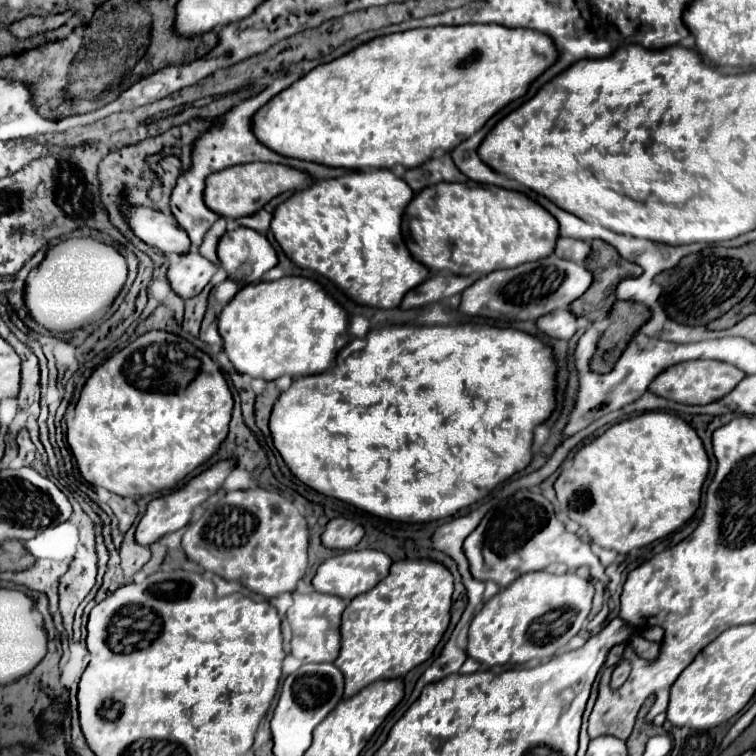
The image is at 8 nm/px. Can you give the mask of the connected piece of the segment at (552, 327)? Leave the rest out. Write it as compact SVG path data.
M570 308L550 312L550 316L542 316L542 320L538 320L536 324L548 336L562 338L562 340L570 340L574 336L576 328L578 328L576 326L576 316L574 316L574 312L570 312Z

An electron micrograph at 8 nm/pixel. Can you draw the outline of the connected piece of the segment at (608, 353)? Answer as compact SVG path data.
M618 300L610 312L610 328L602 334L598 350L592 358L594 372L610 372L618 362L618 356L626 350L626 344L636 336L636 332L650 320L652 312L646 304L640 302L622 302Z

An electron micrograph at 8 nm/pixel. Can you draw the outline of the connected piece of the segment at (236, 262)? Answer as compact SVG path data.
M244 226L228 230L220 238L220 242L218 242L218 260L220 260L220 266L228 272L228 278L242 284L242 286L258 282L264 272L268 272L270 268L274 268L278 264L276 250L268 242L268 238L258 234L252 228L244 228Z

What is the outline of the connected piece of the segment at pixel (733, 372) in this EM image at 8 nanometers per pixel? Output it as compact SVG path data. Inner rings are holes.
M690 360L664 370L658 376L658 380L650 384L650 392L656 392L658 396L680 402L680 404L710 404L730 394L730 390L734 390L744 376L746 374L742 370L720 360Z

